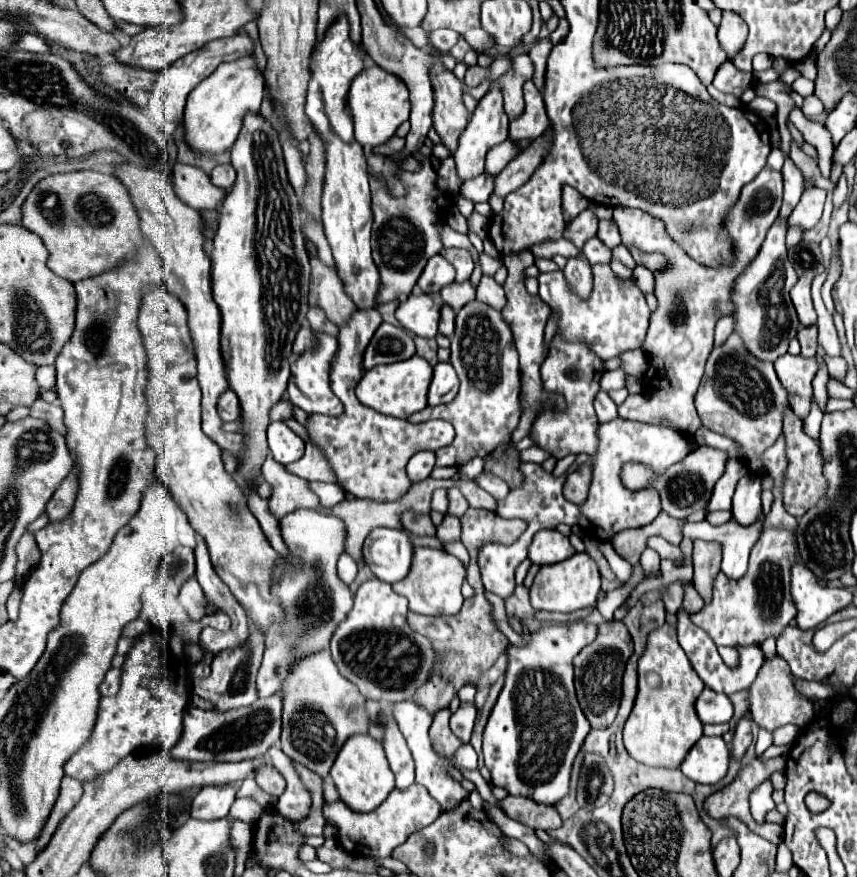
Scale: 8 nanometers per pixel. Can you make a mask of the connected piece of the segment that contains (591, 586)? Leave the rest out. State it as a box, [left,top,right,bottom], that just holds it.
[531,553,601,613]

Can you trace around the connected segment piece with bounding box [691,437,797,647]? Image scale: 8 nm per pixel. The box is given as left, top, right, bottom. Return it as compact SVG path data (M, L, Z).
M779 437L779 441L771 449L767 449L761 459L769 475L775 479L775 487L773 487L775 503L771 513L765 517L767 529L763 531L761 539L755 543L751 551L749 571L745 573L745 579L739 581L729 581L723 573L719 573L713 587L713 601L705 605L699 613L691 615L691 621L703 631L707 631L717 647L761 645L769 637L777 639L781 631L795 619L795 605L789 593L789 569L797 559L797 543L795 543L797 519L789 515L781 503L781 487L787 467L785 439Z

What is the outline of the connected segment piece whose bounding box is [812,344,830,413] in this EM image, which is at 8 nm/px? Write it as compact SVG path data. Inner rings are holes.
M818 344L818 349L815 357L819 363L819 370L815 378L813 379L812 386L813 395L816 398L819 409L821 409L821 413L825 413L826 403L829 399L826 384L830 376L828 373L827 365L823 358L824 354L824 349L821 347L820 344Z

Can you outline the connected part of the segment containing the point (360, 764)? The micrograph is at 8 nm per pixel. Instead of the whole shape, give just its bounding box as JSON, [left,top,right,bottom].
[329,735,395,813]

